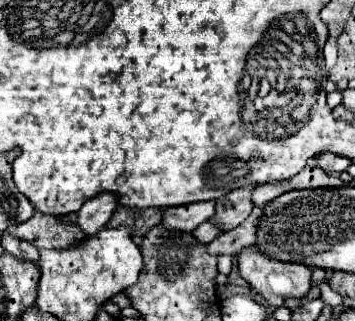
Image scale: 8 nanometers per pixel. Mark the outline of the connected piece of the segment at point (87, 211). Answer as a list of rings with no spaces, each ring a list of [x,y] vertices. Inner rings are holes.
[[[101,194],[101,196],[87,200],[77,214],[63,216],[63,222],[77,224],[87,236],[95,236],[105,226],[105,222],[111,218],[115,206],[117,206],[115,194]]]

